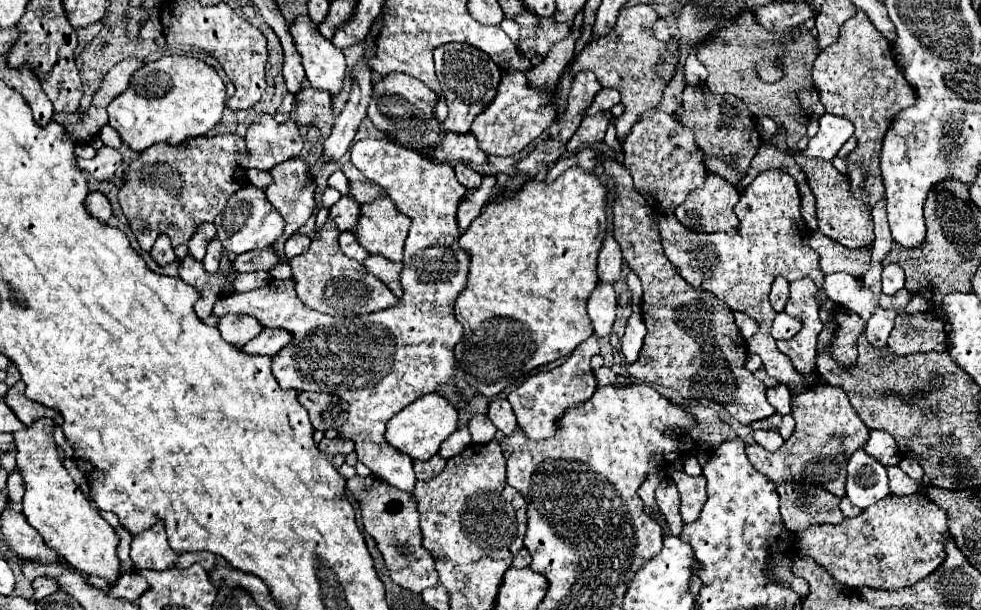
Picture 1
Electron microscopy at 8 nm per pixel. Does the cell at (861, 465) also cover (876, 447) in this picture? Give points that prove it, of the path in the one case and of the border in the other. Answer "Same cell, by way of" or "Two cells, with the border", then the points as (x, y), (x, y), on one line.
Two cells, with the border (864, 449), (864, 451), (868, 454), (868, 457), (874, 458), (877, 462), (880, 462), (880, 465), (886, 467)

